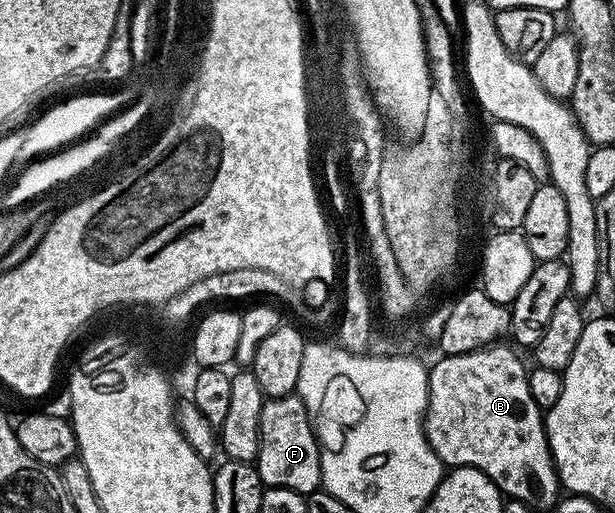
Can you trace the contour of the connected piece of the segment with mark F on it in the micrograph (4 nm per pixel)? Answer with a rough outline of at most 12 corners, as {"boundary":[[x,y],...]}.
{"boundary":[[297,394],[264,399],[259,476],[310,494],[319,439]]}

